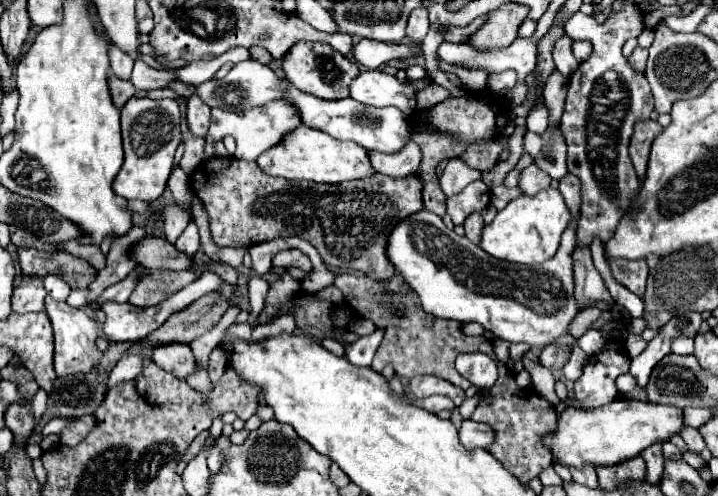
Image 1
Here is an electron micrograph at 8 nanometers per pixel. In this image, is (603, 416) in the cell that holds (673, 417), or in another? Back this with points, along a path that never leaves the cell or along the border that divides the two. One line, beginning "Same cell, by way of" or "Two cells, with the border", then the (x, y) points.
Same cell, by way of (639, 415)

